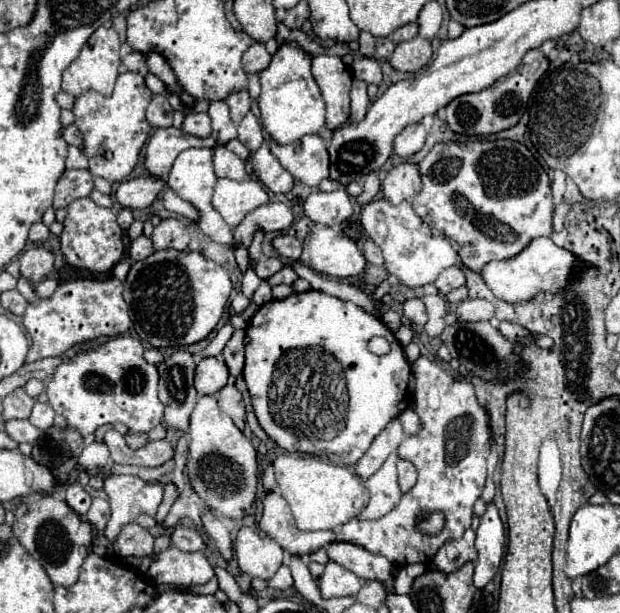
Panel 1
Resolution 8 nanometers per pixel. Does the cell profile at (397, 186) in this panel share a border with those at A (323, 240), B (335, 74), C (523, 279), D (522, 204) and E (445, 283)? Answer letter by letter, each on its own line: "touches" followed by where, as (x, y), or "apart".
A: apart
B: apart
C: apart
D: touches (421, 182)
E: apart

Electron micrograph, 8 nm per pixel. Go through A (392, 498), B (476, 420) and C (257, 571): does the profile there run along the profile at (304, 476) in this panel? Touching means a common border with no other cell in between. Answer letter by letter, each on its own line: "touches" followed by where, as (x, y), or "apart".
A: touches (369, 497)
B: touches (308, 530)
C: apart

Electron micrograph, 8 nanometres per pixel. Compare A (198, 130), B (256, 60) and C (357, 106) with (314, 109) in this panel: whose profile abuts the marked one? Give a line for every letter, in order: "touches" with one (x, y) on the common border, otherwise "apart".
A: apart
B: touches (266, 66)
C: apart

